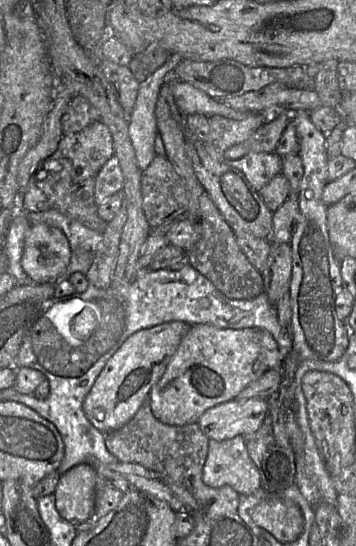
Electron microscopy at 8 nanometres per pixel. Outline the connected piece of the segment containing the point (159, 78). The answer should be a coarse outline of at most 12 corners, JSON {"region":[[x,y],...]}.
{"region":[[171,54],[140,83],[128,131],[142,171],[156,156],[161,86],[182,60]]}

